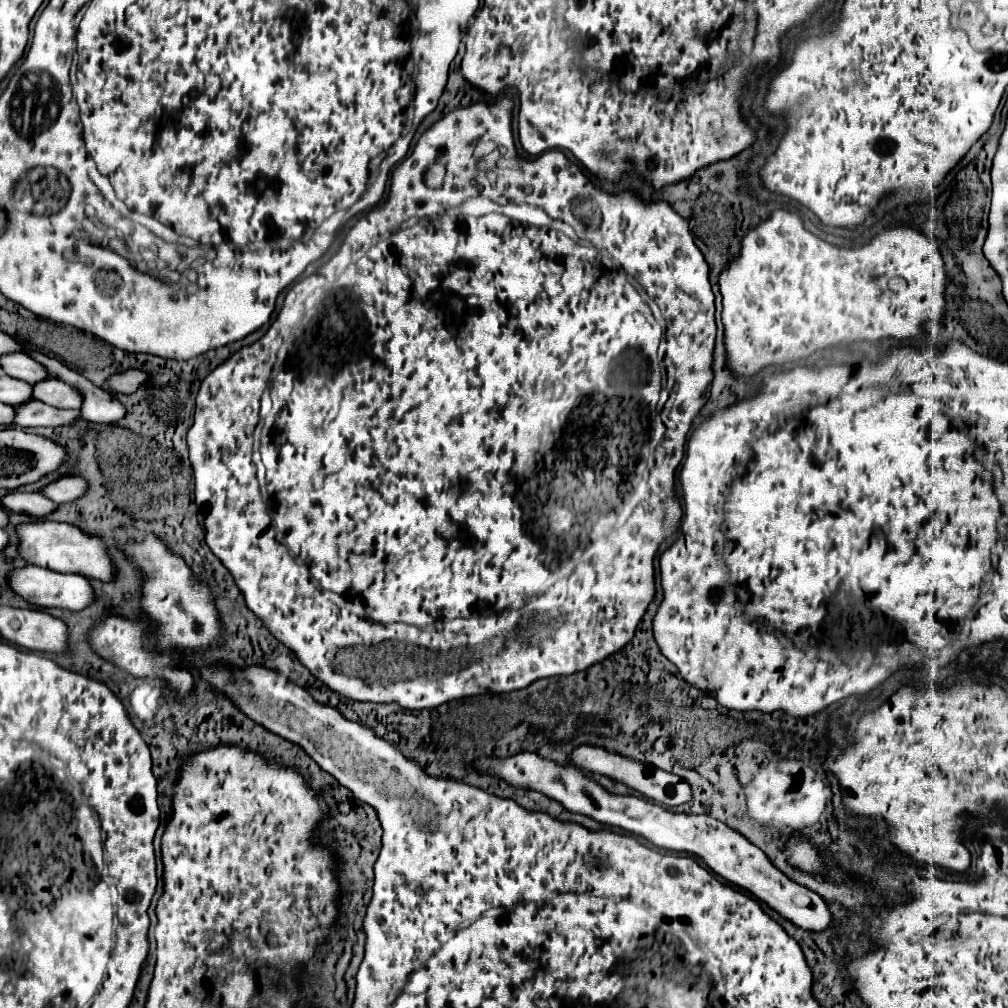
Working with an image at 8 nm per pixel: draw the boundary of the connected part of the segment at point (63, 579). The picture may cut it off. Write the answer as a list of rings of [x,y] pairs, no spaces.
[[[26,566],[22,570],[14,570],[10,574],[10,586],[14,588],[16,594],[20,594],[30,604],[44,606],[44,608],[64,608],[64,610],[80,612],[96,602],[96,592],[90,586],[88,578],[80,574],[60,574],[40,566]]]

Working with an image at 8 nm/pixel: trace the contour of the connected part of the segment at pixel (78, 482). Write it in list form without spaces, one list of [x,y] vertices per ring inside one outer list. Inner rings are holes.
[[[64,476],[44,488],[44,496],[54,500],[56,504],[74,502],[82,498],[86,492],[88,492],[88,482],[82,476]]]

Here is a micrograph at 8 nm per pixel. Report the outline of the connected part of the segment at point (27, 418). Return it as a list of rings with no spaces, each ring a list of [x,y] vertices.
[[[40,400],[26,402],[24,406],[16,408],[16,424],[22,428],[56,428],[56,426],[70,426],[80,418],[80,410],[60,410],[52,408]]]

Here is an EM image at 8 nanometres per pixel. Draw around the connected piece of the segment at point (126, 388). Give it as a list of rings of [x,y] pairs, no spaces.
[[[132,368],[132,370],[120,372],[114,378],[110,378],[110,388],[114,388],[120,394],[132,394],[138,388],[142,388],[148,380],[150,380],[150,376],[144,370]]]

